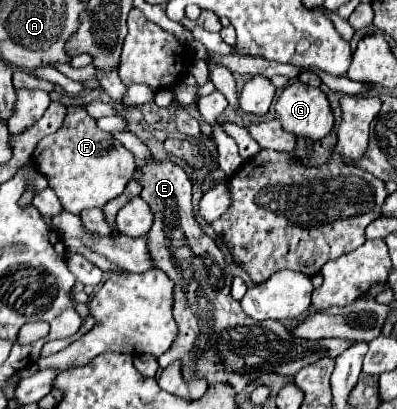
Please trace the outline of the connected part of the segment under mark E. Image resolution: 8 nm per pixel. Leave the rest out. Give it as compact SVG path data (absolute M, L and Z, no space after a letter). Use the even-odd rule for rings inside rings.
M155 157L145 159L139 171L141 199L147 201L153 211L149 251L155 267L163 269L175 285L173 317L179 327L173 349L157 357L157 363L169 365L181 361L185 379L205 377L209 385L223 381L241 393L265 373L293 377L299 369L323 357L339 357L353 343L343 339L297 339L279 321L255 321L247 317L239 301L231 297L233 275L223 251L201 229L193 215L191 181L185 171L171 161L159 161Z

